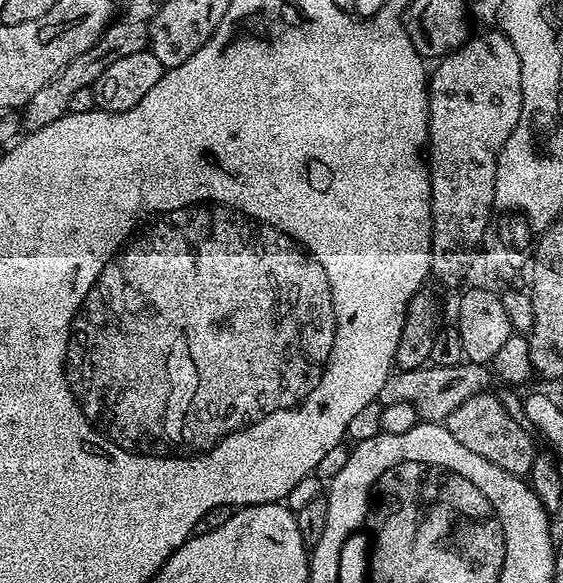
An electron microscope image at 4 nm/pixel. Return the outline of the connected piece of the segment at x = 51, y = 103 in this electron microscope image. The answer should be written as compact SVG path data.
M128 19L112 20L111 24L104 29L103 34L89 47L89 51L77 55L77 59L69 59L61 71L37 95L28 99L26 105L21 109L21 125L24 130L30 131L49 127L49 123L57 123L69 111L69 99L73 99L73 94L77 91L85 91L92 88L97 79L101 79L101 74L110 67L111 64L117 63L117 59L125 59L129 55L137 55L144 52L149 45L149 29L146 24L133 22Z

